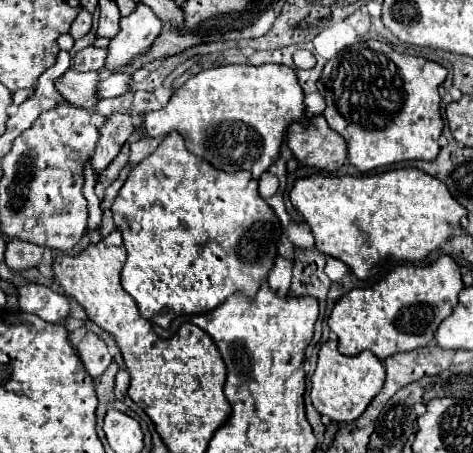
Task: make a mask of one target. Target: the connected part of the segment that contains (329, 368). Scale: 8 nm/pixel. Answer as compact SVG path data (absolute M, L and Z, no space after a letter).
M329 339L319 349L317 369L313 373L313 389L311 389L311 401L315 409L321 415L327 415L335 423L351 423L355 421L371 403L371 399L381 391L385 381L385 369L383 363L373 357L373 353L365 351L359 355L343 355L337 351L337 341Z

